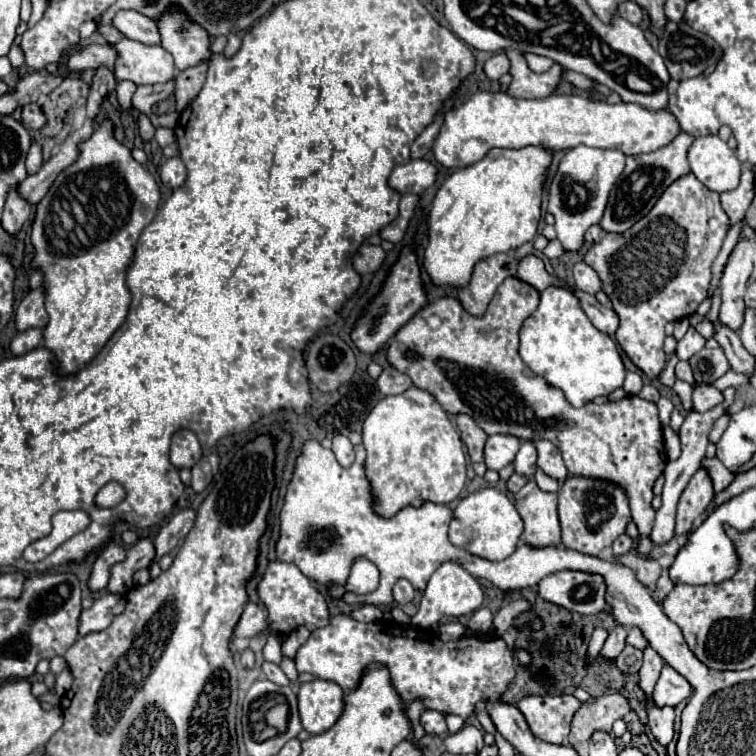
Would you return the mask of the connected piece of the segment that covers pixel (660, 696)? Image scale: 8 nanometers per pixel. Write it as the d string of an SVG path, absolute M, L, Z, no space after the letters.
M665 663L663 669L661 669L661 677L659 677L655 691L653 691L653 701L659 707L665 707L665 705L675 707L677 703L685 701L689 695L691 695L689 681Z

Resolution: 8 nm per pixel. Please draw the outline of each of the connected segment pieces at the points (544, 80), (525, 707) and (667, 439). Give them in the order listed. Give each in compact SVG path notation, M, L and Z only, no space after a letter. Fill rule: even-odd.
M507 49L505 55L511 61L509 75L513 77L507 89L507 95L511 97L549 97L555 93L565 69L559 63L553 63L553 67L545 73L533 73L523 59L523 55L515 49Z
M529 695L517 703L517 709L535 737L561 745L579 705L583 703L573 695Z
M665 427L663 429L663 439L665 454L668 461L673 461L681 455L681 444L679 435L671 429L671 427Z

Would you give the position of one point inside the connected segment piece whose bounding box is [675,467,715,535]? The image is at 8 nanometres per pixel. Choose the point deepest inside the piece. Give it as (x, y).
(698, 494)

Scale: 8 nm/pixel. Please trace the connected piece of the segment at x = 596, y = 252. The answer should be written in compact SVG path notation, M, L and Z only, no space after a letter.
M693 173L671 183L655 203L653 211L637 221L631 229L631 237L607 233L599 243L591 245L585 263L593 267L603 283L603 291L613 303L613 311L619 317L619 329L615 333L617 343L627 357L649 377L655 379L665 369L667 357L663 353L663 335L669 321L689 317L697 311L699 303L705 301L711 283L711 263L721 251L723 239L729 229L729 217L721 209L719 195L709 191Z

